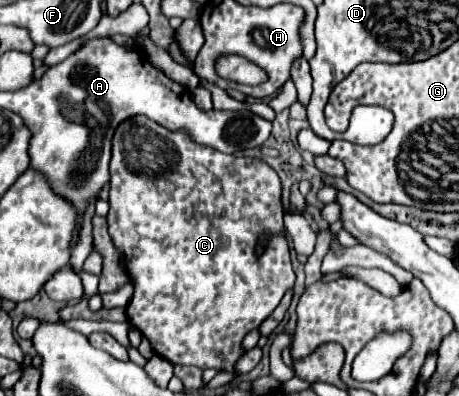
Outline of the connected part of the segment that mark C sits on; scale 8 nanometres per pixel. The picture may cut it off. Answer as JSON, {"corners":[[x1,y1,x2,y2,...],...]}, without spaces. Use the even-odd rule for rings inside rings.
{"corners":[[133,116,131,120,125,120,119,124,115,138,113,138,113,158,111,158,111,190,109,190,109,204,111,210,107,214,109,220,109,234,113,236,115,246,125,256,125,266,131,282,135,284,135,294,127,306,127,318,133,328,137,328,153,346,153,350,169,360,171,364,185,364,185,366,197,366,201,370,215,368,217,372,233,372,239,356,243,356,245,348,241,346,247,332,261,326,261,322,277,308,287,288,295,282,295,272,291,268,289,260,289,246,283,232,283,204,281,204,281,180,275,174,271,166,267,166,263,160,247,158,247,156,229,156,223,152,217,152,207,146,195,144,185,132,171,134,169,130,161,128,153,120,147,120,145,116],[259,232,271,232,271,244,265,248,263,254,255,254,255,244,259,238]]}

